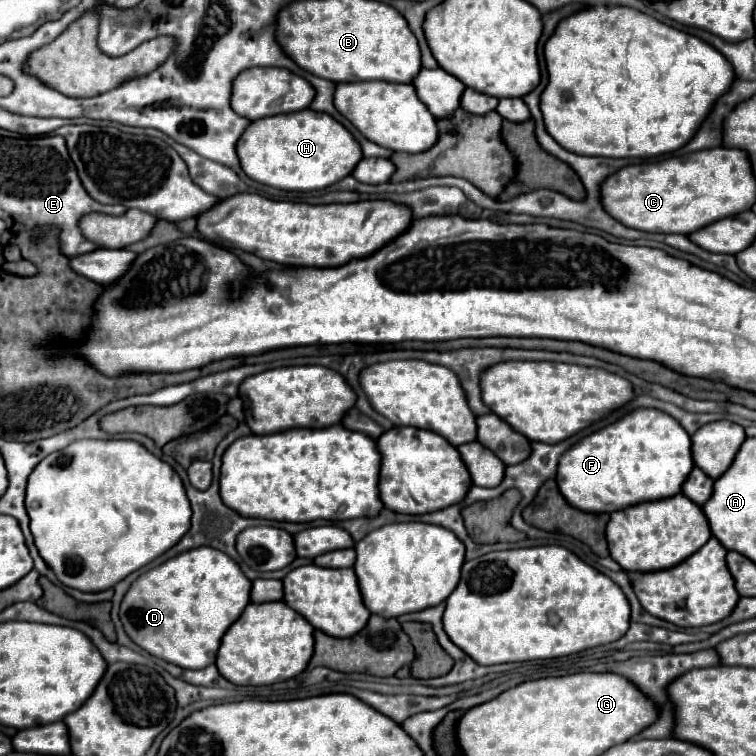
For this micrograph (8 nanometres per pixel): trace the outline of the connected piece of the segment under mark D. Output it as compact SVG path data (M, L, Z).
M198 547L142 573L124 595L120 621L128 637L150 655L182 669L212 665L226 629L250 603L250 579L234 559L212 547Z

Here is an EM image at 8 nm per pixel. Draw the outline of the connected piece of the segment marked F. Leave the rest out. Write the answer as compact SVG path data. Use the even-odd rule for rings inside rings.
M636 409L572 445L560 459L556 483L566 501L586 513L614 513L638 503L668 499L682 491L682 485L694 467L690 445L690 435L674 417L658 409Z

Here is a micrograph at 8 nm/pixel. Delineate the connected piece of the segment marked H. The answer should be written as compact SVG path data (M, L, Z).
M302 109L252 121L236 143L242 171L264 185L284 191L324 189L350 175L354 163L362 159L356 139L328 113Z

